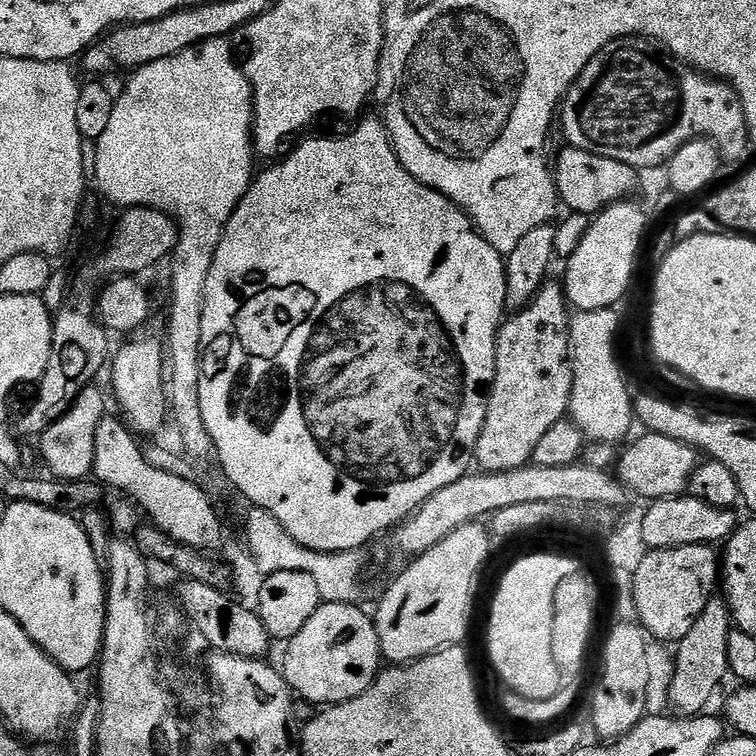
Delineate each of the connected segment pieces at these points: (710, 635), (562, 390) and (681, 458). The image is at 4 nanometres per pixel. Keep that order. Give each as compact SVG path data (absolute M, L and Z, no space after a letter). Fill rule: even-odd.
M713 598L706 602L706 610L698 614L690 634L678 641L677 648L680 649L676 652L676 669L668 684L668 704L679 717L701 715L707 709L707 704L715 698L724 676L729 675L726 642L733 630L732 611L728 609L728 601Z
M546 282L536 291L536 297L519 309L515 314L509 315L500 325L500 331L496 334L496 377L488 393L488 409L486 410L486 422L482 426L482 434L476 443L475 463L485 472L505 472L515 468L523 468L531 461L534 454L534 446L538 446L539 440L546 435L546 430L554 426L559 420L569 415L572 402L572 362L570 359L570 345L568 343L568 325L570 323L570 305L568 297L564 295L563 283Z
M657 432L643 434L628 449L619 453L615 475L629 493L645 496L648 502L668 497L681 497L688 492L688 483L698 463L698 453L686 442L666 438Z

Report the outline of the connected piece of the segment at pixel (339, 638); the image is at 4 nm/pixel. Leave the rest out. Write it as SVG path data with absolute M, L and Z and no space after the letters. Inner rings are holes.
M321 603L320 608L314 610L310 622L306 622L306 626L302 626L302 630L298 630L298 634L287 641L288 653L284 656L284 664L282 663L282 675L289 689L299 699L301 696L312 704L320 704L316 706L341 704L350 698L358 698L358 694L365 692L376 681L376 675L382 670L376 622L369 613L367 616L362 609L356 607L360 606L355 603Z

